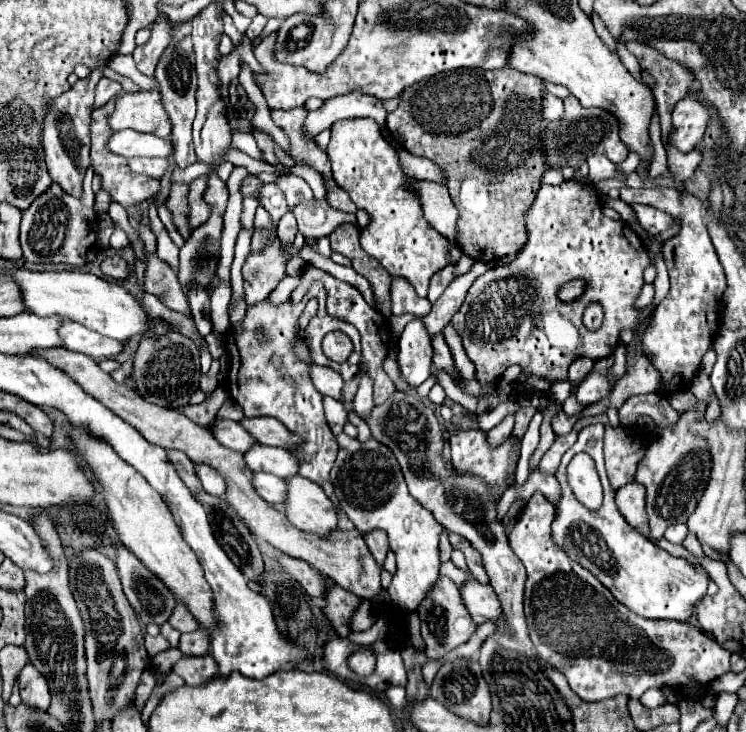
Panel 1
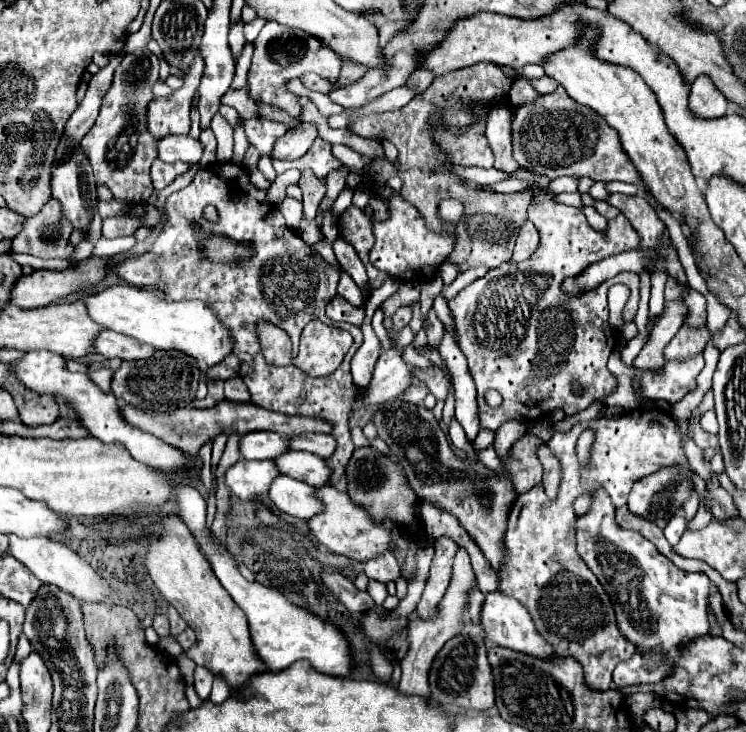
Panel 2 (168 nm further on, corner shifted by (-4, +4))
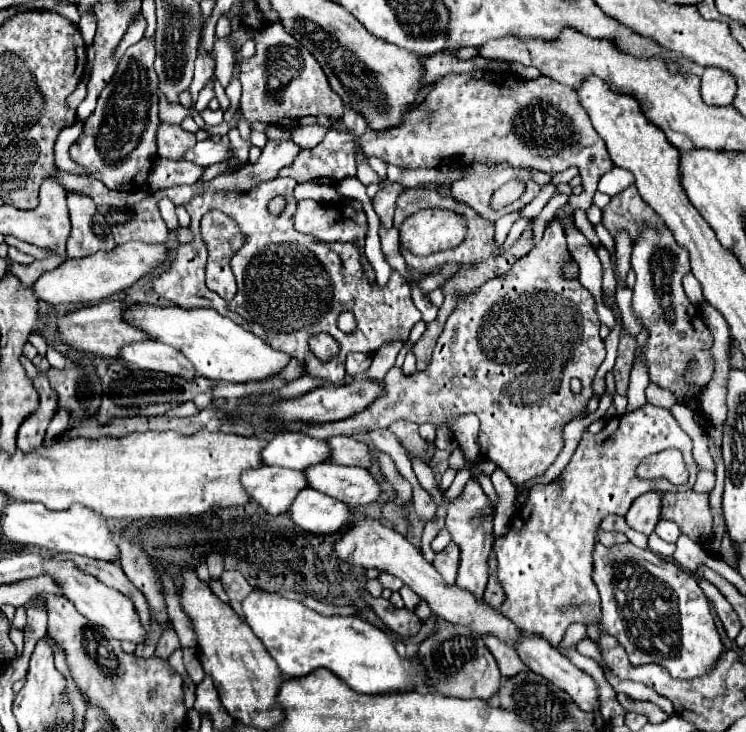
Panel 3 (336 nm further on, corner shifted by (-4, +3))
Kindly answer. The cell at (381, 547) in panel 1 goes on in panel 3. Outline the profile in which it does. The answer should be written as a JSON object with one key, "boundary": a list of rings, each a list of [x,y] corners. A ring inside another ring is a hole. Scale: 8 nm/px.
{"boundary":[[[382,572],[382,574],[378,576],[378,580],[380,580],[380,584],[382,584],[384,588],[388,588],[388,590],[392,590],[392,592],[398,592],[398,590],[404,586],[402,580],[398,580],[398,578],[394,578],[394,576],[386,574],[386,572]]]}

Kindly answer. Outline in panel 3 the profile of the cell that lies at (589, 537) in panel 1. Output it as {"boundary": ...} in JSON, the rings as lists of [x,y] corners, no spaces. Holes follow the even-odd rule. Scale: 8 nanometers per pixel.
{"boundary":[[[632,542],[614,546],[614,548],[604,548],[602,544],[596,544],[592,580],[602,600],[600,620],[596,624],[588,624],[588,638],[594,644],[598,644],[602,634],[610,634],[624,646],[632,666],[660,664],[668,668],[670,676],[678,680],[690,680],[690,678],[704,676],[706,672],[714,668],[714,664],[722,656],[724,646],[714,626],[714,616],[712,616],[708,598],[704,596],[696,578],[684,572],[682,568],[678,568],[674,562],[666,558],[658,558],[650,550],[642,550],[634,546]]]}

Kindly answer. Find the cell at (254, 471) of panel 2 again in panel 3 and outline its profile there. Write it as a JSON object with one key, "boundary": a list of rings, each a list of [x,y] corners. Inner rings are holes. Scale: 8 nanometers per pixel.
{"boundary":[[[262,466],[258,470],[244,472],[242,484],[256,504],[260,504],[268,514],[278,516],[286,514],[298,492],[308,488],[308,478],[298,470]]]}

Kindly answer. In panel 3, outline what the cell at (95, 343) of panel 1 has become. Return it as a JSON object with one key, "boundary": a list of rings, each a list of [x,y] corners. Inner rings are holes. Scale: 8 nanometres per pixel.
{"boundary":[[[156,340],[128,344],[126,348],[122,348],[120,360],[126,366],[136,366],[142,370],[154,370],[154,372],[178,376],[188,382],[192,382],[198,376],[192,362],[182,352]]]}

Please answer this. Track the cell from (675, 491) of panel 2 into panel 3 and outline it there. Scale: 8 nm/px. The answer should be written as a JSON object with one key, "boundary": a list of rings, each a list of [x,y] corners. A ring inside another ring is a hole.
{"boundary":[[[646,492],[642,498],[634,500],[634,504],[630,506],[630,510],[628,510],[628,514],[626,514],[626,524],[628,524],[632,530],[642,532],[642,534],[648,536],[648,534],[654,532],[654,528],[656,528],[656,524],[658,524],[658,520],[660,520],[660,516],[658,516],[660,508],[662,508],[662,494],[658,494],[658,492]]]}

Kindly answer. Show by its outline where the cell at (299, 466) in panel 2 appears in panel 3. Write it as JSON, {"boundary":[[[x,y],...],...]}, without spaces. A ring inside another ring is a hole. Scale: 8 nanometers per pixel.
{"boundary":[[[318,464],[306,470],[310,486],[318,492],[324,492],[348,506],[372,504],[380,498],[382,488],[378,480],[358,466],[340,466],[340,464]]]}

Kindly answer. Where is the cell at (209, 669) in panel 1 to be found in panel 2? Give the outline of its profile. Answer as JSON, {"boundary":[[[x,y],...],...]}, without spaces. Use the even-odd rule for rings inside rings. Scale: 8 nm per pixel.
{"boundary":[[[196,667],[194,689],[196,689],[196,693],[198,693],[200,699],[208,699],[210,691],[212,691],[212,679],[214,679],[214,675],[206,667]]]}

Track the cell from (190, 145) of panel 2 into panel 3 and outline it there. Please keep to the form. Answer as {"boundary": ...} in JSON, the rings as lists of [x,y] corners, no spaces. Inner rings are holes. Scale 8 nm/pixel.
{"boundary":[[[210,138],[204,142],[198,142],[190,152],[186,152],[186,160],[198,164],[198,166],[210,166],[218,162],[228,162],[234,158],[234,150],[228,144],[216,144]]]}

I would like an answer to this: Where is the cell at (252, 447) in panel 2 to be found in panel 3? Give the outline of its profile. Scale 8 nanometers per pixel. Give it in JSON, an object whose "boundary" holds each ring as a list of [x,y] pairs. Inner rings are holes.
{"boundary":[[[284,432],[270,438],[268,446],[262,450],[262,458],[268,466],[306,470],[328,462],[330,446],[304,432]]]}

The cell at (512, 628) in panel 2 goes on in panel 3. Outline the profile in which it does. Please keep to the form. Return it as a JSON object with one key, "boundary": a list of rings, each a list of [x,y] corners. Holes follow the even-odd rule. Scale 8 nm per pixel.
{"boundary":[[[526,636],[526,640],[522,640],[522,644],[518,644],[516,648],[518,656],[522,658],[522,662],[532,670],[538,672],[540,676],[544,676],[548,682],[552,682],[554,686],[558,686],[560,690],[564,690],[580,710],[584,712],[598,712],[600,710],[600,698],[598,698],[598,686],[596,682],[582,672],[580,668],[576,668],[566,656],[562,656],[558,650],[554,650],[548,640],[544,640],[542,636]]]}

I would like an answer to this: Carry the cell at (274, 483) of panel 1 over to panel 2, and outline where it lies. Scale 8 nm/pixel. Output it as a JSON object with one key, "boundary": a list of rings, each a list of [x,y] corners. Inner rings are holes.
{"boundary":[[[278,475],[272,481],[268,499],[282,513],[288,513],[302,521],[308,521],[312,515],[322,511],[322,505],[314,499],[314,489],[302,481],[290,479],[286,475]]]}

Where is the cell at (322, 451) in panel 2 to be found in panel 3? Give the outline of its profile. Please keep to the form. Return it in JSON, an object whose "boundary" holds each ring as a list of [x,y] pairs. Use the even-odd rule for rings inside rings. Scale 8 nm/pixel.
{"boundary":[[[334,436],[326,440],[330,448],[334,448],[334,462],[344,464],[344,466],[360,466],[360,468],[370,468],[372,466],[372,454],[368,444],[346,438],[346,436]]]}

